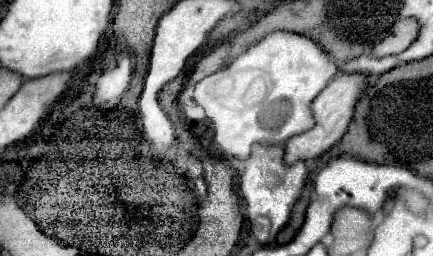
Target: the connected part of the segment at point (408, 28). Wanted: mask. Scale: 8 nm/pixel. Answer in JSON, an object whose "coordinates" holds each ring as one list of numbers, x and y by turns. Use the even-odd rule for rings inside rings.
{"coordinates":[[399,19,389,35,373,45,371,55,373,57,387,57,387,55,399,55,403,53,417,37,417,21,415,19]]}

